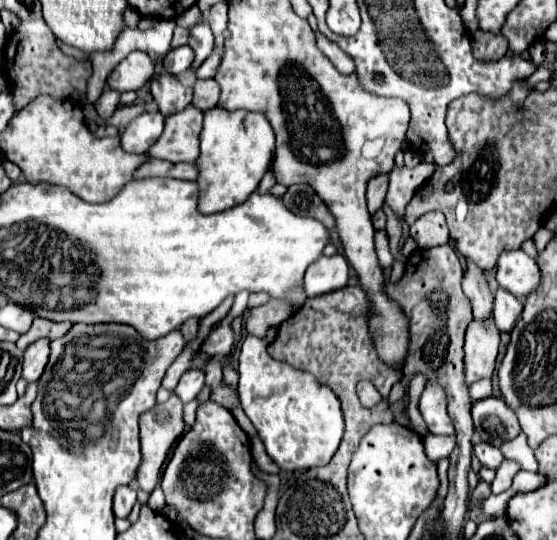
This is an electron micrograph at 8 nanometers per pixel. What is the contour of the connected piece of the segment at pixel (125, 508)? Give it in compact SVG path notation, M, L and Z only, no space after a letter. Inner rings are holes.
M120 485L114 493L114 515L128 517L136 503L136 491L130 485Z

